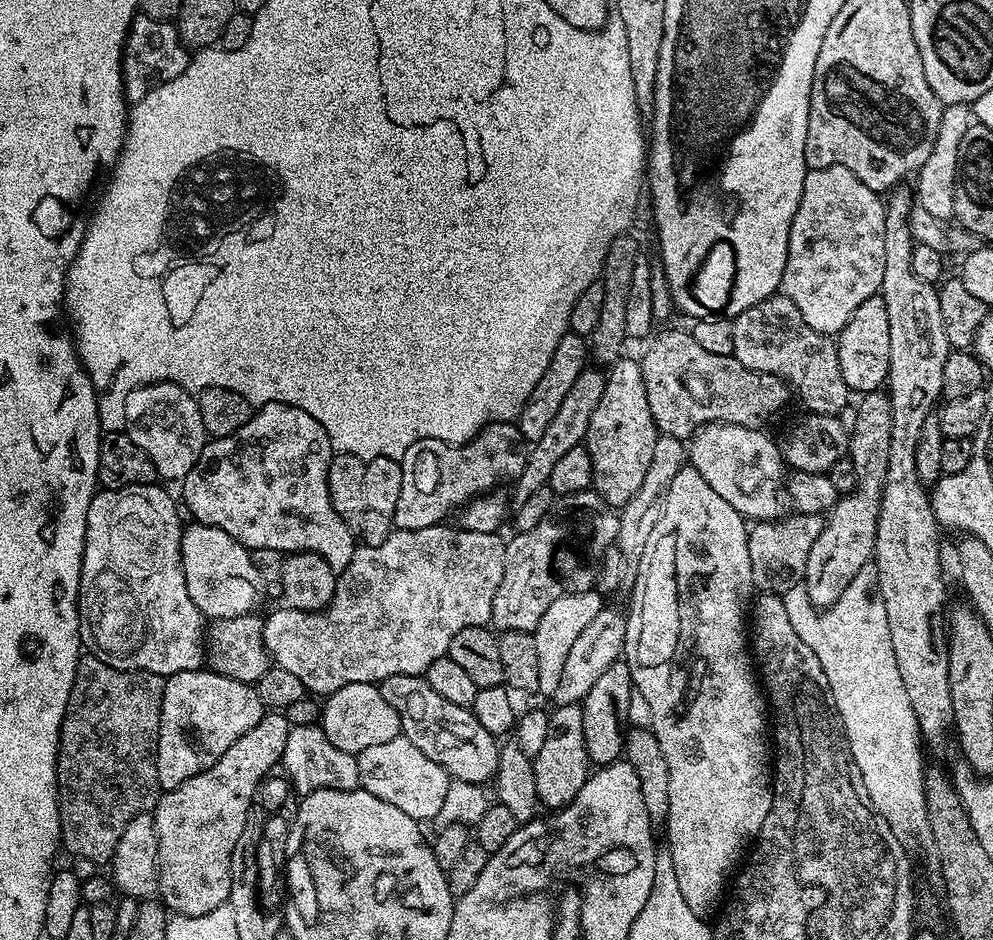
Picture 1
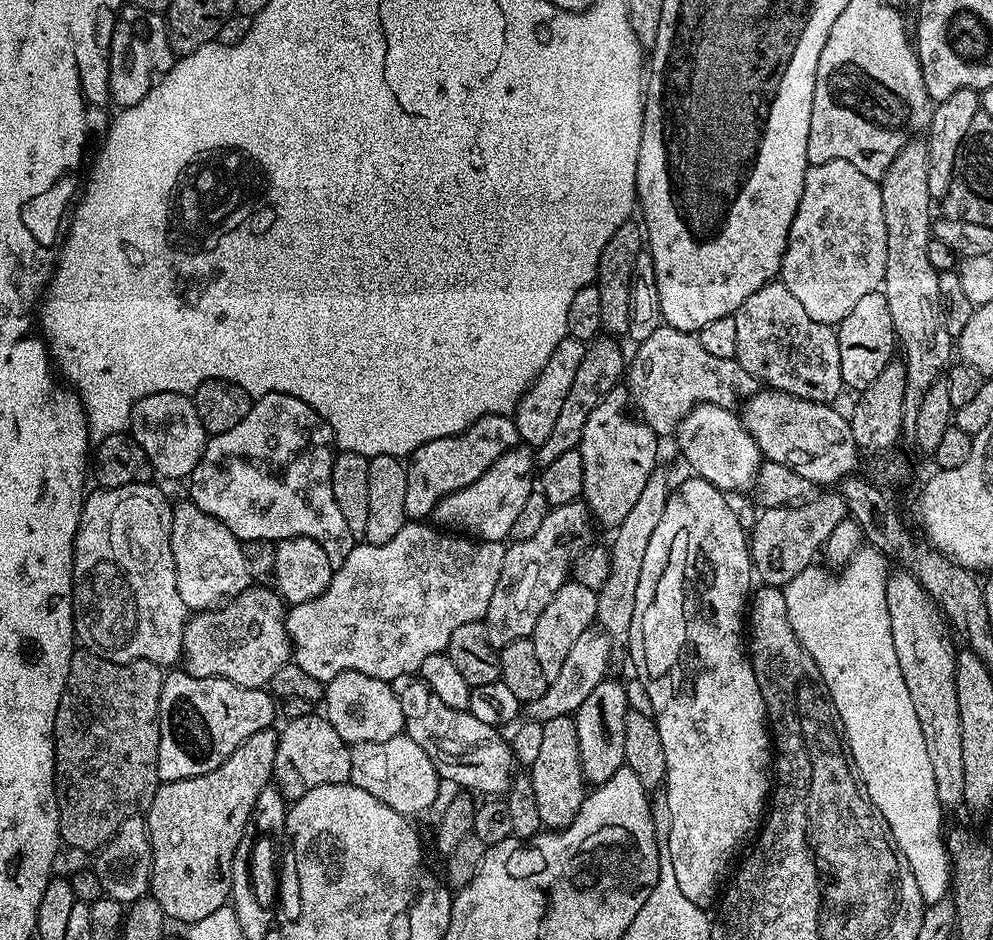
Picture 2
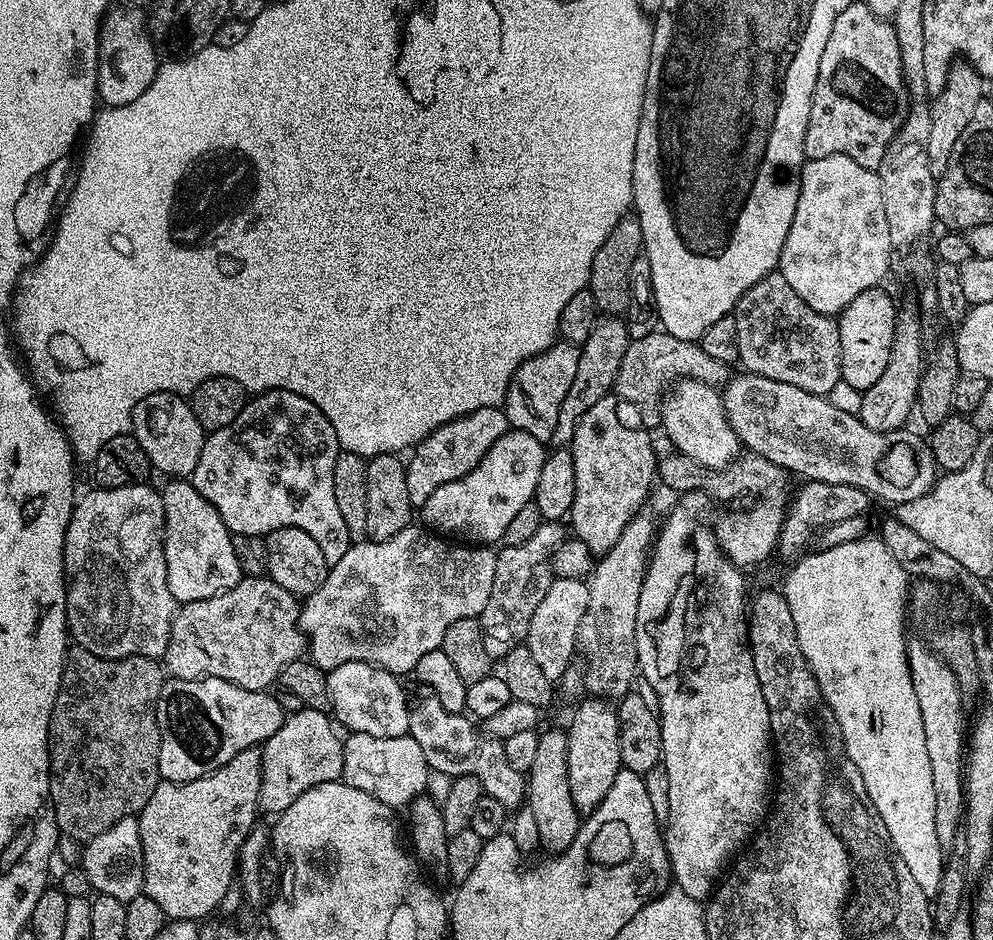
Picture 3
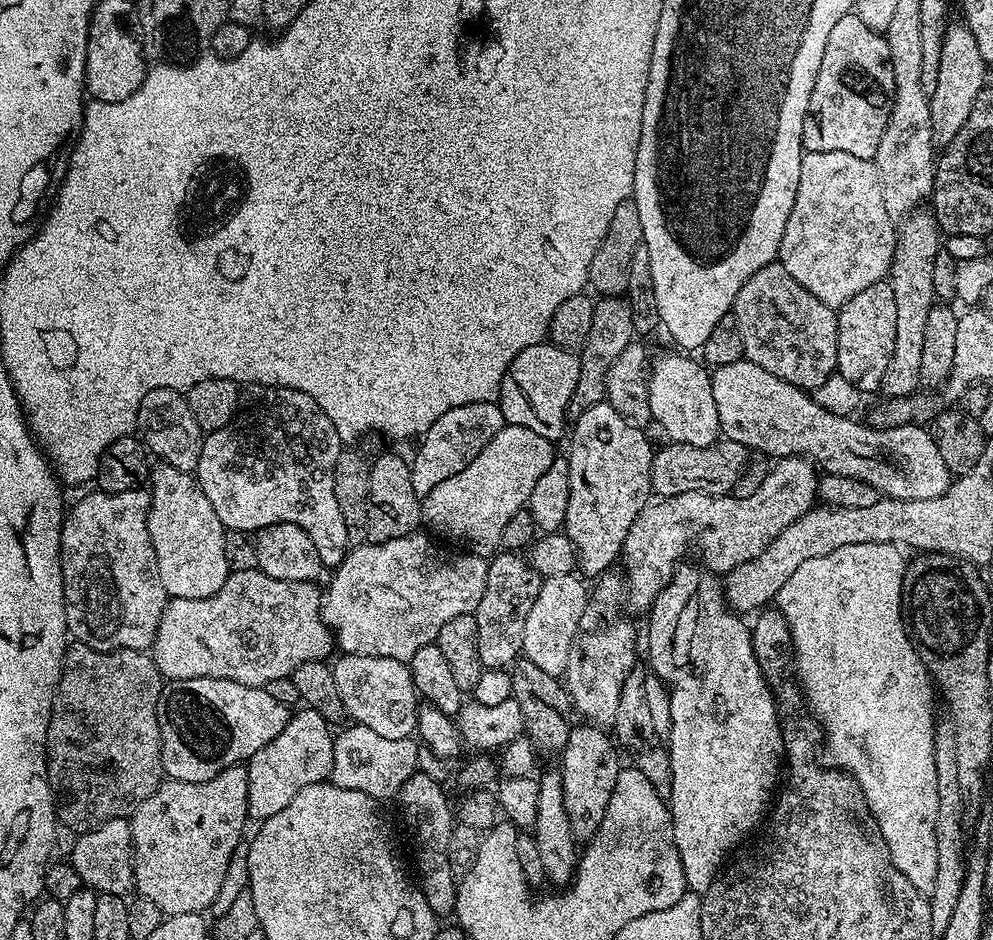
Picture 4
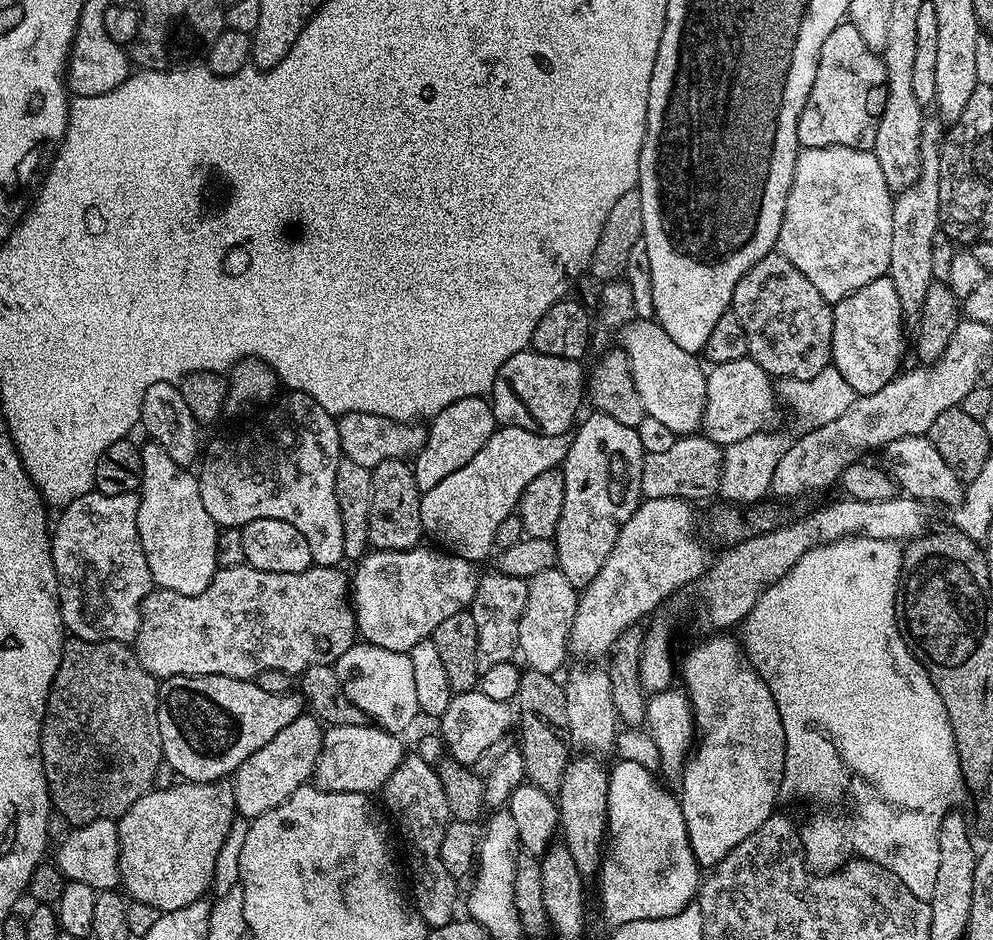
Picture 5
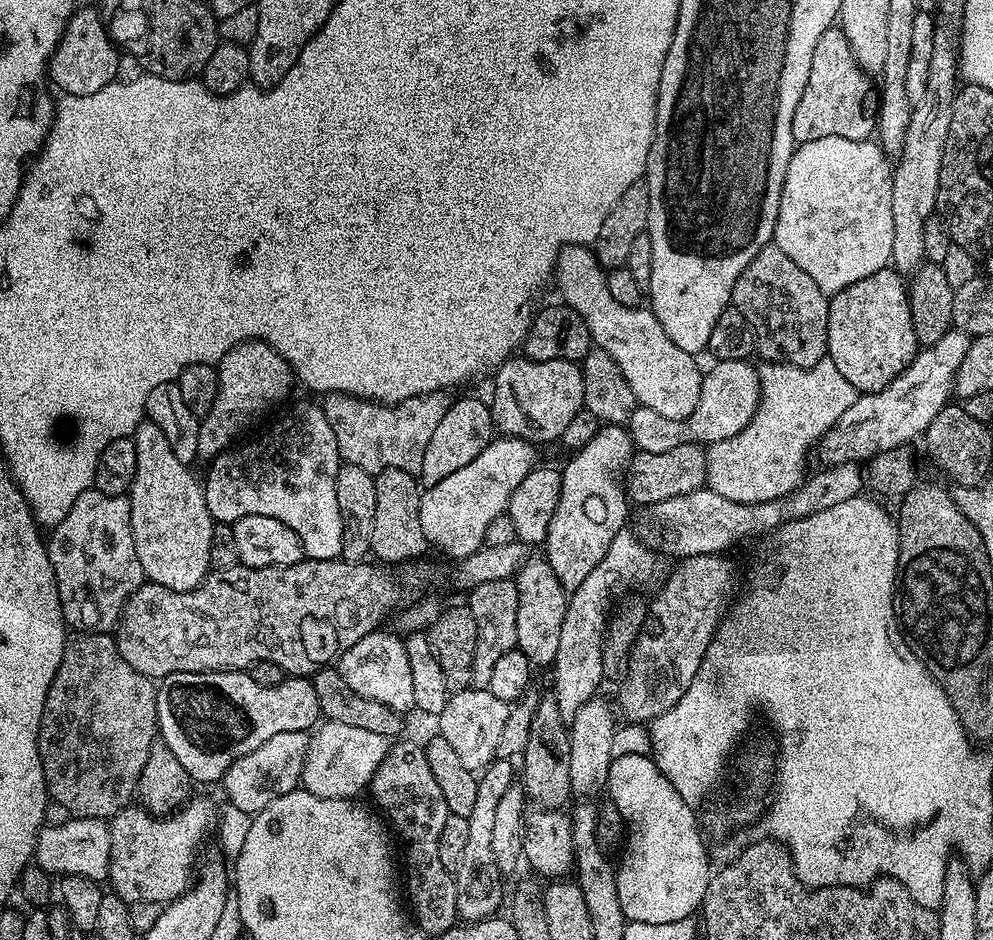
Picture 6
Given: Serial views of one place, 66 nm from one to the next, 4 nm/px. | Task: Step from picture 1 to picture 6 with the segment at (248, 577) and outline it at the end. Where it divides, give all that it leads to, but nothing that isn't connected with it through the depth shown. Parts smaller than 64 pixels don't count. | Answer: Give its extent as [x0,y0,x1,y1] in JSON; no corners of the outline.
[128,418,214,592]

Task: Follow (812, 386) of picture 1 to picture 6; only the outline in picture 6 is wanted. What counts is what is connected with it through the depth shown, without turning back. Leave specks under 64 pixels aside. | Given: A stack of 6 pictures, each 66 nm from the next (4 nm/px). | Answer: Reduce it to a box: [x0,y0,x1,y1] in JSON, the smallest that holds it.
[731,242,829,368]

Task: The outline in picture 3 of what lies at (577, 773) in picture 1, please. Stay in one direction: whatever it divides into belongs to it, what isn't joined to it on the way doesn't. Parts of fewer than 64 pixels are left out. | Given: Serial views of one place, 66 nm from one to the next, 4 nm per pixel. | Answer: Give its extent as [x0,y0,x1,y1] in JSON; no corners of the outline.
[526,727,582,853]

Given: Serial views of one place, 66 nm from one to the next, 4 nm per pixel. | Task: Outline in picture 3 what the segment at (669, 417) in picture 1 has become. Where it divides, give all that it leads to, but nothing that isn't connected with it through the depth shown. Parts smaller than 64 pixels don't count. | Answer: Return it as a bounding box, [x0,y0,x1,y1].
[614,330,730,430]

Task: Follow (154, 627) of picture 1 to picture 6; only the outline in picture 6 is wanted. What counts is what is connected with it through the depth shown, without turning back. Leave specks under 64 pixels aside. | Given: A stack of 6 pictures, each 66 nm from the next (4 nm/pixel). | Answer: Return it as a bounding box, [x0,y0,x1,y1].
[46,490,145,633]

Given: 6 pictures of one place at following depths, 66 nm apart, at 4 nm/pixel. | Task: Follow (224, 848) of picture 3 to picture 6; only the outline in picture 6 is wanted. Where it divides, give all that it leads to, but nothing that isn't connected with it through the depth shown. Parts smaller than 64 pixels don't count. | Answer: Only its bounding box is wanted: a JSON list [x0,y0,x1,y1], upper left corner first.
[107,796,218,904]

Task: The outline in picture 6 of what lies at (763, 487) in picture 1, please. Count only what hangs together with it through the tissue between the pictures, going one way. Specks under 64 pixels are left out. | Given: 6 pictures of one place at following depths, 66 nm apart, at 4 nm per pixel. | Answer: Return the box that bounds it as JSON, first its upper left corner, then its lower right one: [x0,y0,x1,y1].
[554,244,706,421]

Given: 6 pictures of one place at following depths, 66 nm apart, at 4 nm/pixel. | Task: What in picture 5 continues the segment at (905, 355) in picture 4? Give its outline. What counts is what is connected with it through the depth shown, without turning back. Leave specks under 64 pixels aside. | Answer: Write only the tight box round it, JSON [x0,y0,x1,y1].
[887,119,946,329]

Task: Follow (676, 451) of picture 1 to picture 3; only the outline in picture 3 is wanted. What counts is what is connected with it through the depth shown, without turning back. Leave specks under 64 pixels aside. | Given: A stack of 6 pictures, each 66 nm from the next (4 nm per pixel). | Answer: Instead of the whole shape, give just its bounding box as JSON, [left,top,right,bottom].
[576,510,658,702]

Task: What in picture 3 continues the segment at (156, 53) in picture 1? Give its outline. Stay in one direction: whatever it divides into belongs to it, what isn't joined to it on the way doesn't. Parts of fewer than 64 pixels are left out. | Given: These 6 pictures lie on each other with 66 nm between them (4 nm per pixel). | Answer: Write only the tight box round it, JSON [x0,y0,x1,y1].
[96,7,161,108]

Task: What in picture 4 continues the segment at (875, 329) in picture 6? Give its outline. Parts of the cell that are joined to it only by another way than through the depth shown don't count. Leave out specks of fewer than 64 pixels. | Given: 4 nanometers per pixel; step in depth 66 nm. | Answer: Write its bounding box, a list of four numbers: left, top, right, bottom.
[836,282,896,394]

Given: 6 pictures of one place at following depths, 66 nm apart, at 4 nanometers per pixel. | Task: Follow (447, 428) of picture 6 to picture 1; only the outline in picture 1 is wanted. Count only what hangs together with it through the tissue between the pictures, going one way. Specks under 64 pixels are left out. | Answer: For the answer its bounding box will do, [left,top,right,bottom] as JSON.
[394,422,529,530]

